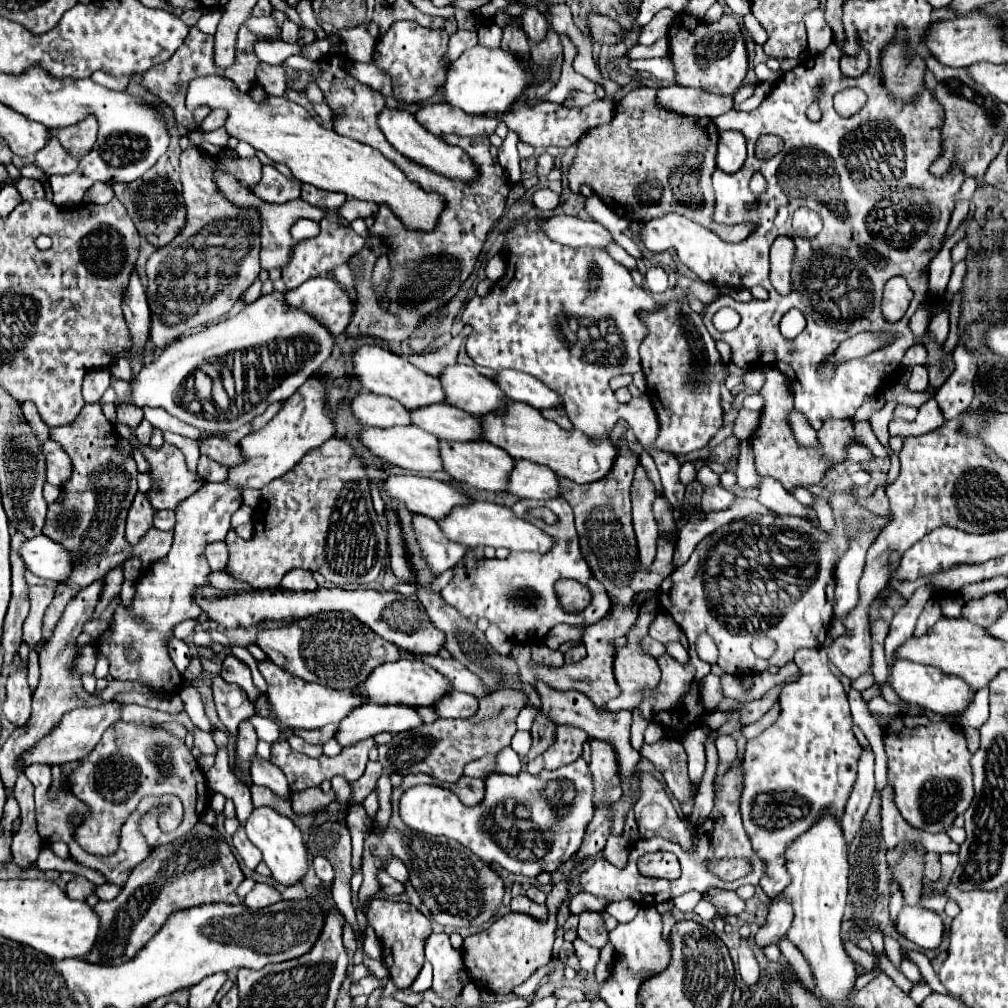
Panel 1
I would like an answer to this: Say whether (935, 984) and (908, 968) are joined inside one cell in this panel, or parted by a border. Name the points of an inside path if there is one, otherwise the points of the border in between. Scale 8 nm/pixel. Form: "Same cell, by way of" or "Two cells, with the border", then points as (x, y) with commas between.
Two cells, with the border (904, 958), (912, 960), (914, 964), (917, 964), (923, 976), (923, 981)

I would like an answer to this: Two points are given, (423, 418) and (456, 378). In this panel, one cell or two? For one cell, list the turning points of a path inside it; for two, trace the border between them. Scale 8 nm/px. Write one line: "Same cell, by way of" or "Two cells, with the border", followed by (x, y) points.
Two cells, with the border (446, 403), (449, 403), (451, 404), (451, 406), (455, 406), (455, 408), (460, 408), (461, 410), (468, 412), (469, 414), (481, 418)

